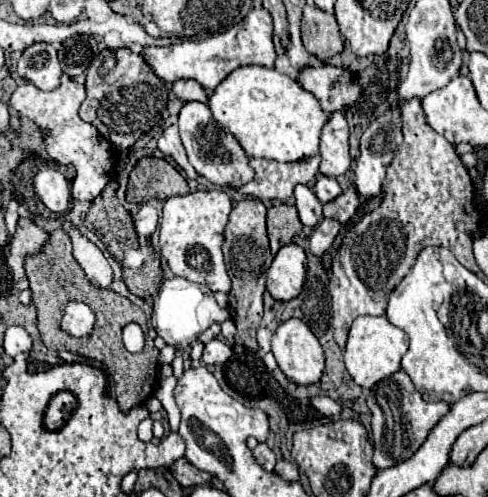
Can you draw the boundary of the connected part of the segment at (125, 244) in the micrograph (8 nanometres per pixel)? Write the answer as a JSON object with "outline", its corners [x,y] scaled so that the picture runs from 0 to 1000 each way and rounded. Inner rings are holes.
{"outline":[[[227,364],[211,380],[211,388],[186,408],[182,429],[174,437],[174,453],[211,485],[211,493],[219,497],[227,517],[236,517],[236,525],[248,533],[252,565],[256,565],[260,581],[273,594],[305,606],[326,590],[326,573],[330,573],[330,561],[334,561],[330,525],[326,525],[326,513],[318,509],[318,501],[309,497],[309,489],[277,469],[273,437],[244,412],[236,384],[240,384],[240,364]]]}

